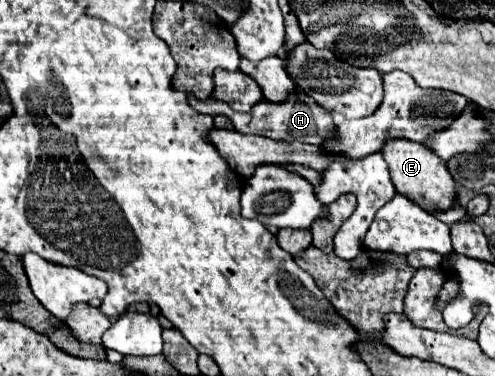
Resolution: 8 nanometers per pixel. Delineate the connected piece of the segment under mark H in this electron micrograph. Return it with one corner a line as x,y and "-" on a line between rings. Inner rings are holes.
299,93
299,95
291,95
291,99
287,99
287,103
269,103
263,101
259,105
255,105
249,113
237,113
231,111
231,107
227,103
219,103
217,99
207,99
207,101
199,101
199,99
191,99
191,95
187,95
189,105
199,111
199,113
223,113
231,119
231,123
235,125
235,131
243,133
243,135
261,135
261,137
269,137
275,141
301,141
301,143
313,143
319,145
323,143
323,139
327,139
327,135
331,135
331,117
329,111
323,111
323,107
319,107
317,103
313,103
311,97

